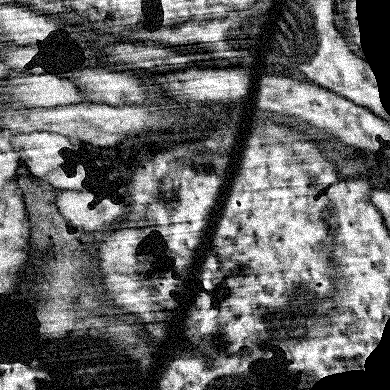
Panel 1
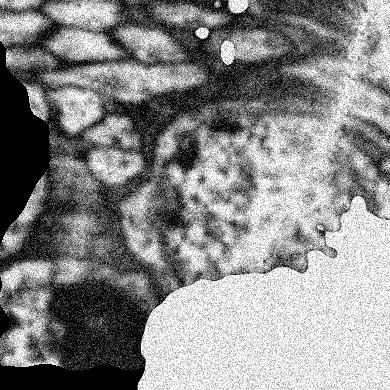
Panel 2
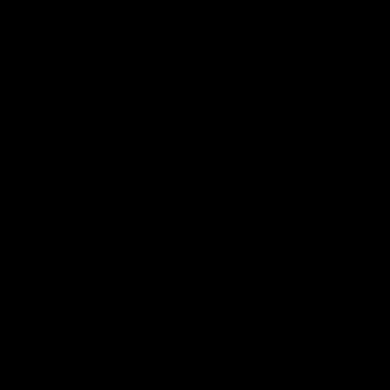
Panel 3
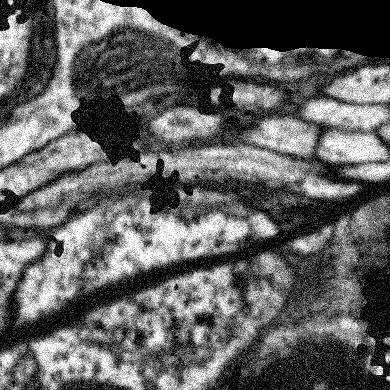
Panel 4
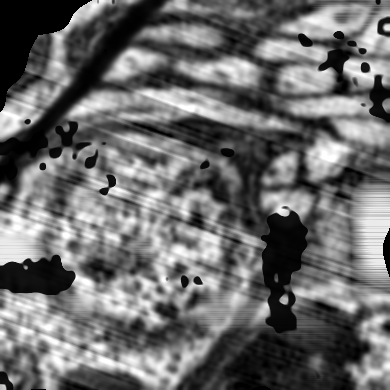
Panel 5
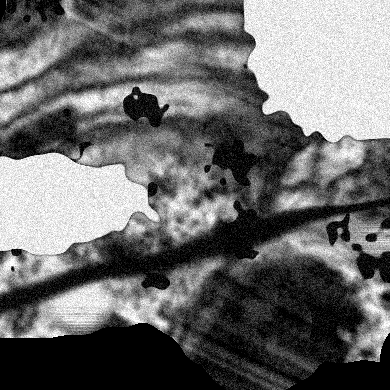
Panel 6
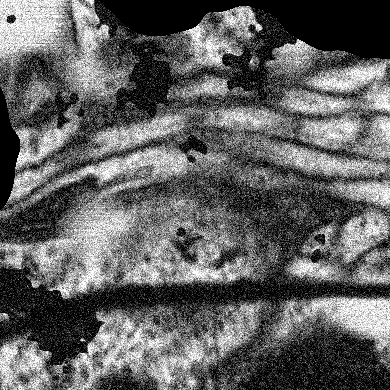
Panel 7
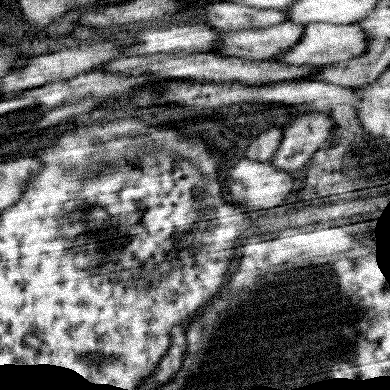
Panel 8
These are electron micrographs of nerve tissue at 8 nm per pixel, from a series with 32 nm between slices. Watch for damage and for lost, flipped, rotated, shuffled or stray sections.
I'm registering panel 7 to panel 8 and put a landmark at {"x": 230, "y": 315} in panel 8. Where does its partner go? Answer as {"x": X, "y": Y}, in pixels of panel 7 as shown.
{"x": 261, "y": 367}

